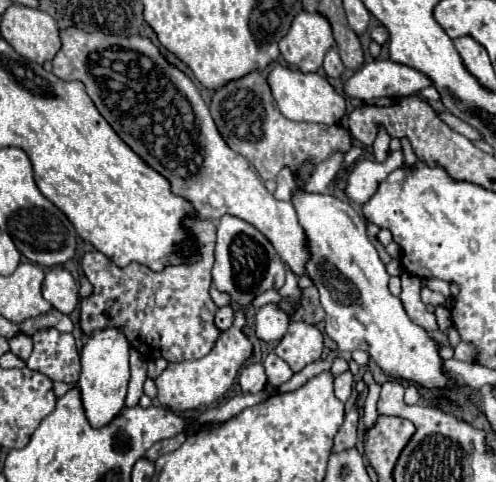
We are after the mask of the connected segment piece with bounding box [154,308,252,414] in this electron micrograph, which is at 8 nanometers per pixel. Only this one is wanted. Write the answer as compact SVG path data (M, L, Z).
M238 308L234 312L234 324L222 332L220 342L212 348L212 352L200 360L186 360L178 364L168 364L166 370L154 380L158 388L158 402L166 406L172 412L188 412L188 410L200 410L216 402L224 396L224 392L234 384L234 378L238 370L244 366L244 362L252 356L252 342L244 334L246 326L246 312L244 308Z

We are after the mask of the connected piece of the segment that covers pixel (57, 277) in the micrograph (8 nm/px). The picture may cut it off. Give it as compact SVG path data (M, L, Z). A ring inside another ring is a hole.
M52 268L46 272L42 284L42 296L62 314L72 314L78 306L78 284L66 268Z

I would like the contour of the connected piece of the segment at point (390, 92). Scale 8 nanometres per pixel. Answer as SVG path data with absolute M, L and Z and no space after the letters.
M374 60L362 66L346 84L346 96L372 100L372 98L394 98L418 94L422 88L432 86L432 80L404 64L394 60Z

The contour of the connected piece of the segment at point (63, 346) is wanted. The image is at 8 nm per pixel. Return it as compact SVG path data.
M44 328L32 338L34 350L26 360L30 370L42 372L54 382L78 382L80 356L72 334L62 334L56 328Z

